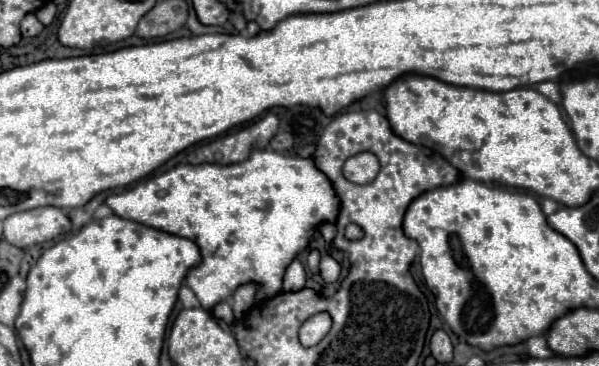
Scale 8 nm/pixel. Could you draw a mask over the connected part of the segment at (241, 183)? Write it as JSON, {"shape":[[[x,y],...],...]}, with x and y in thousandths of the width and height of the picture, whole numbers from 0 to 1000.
{"shape":[[[422,410],[409,443],[382,454],[295,448],[292,459],[265,481],[252,481],[215,519],[185,530],[175,557],[209,601],[316,650],[332,672],[336,716],[312,743],[309,776],[326,798],[342,847],[352,847],[362,825],[382,814],[396,781],[412,770],[429,770],[436,781],[426,831],[469,798],[476,732],[506,678],[513,678],[526,617],[536,607],[559,607],[566,579],[566,546],[559,541],[549,486],[526,459],[519,432],[499,432],[497,423],[459,410]]]}

